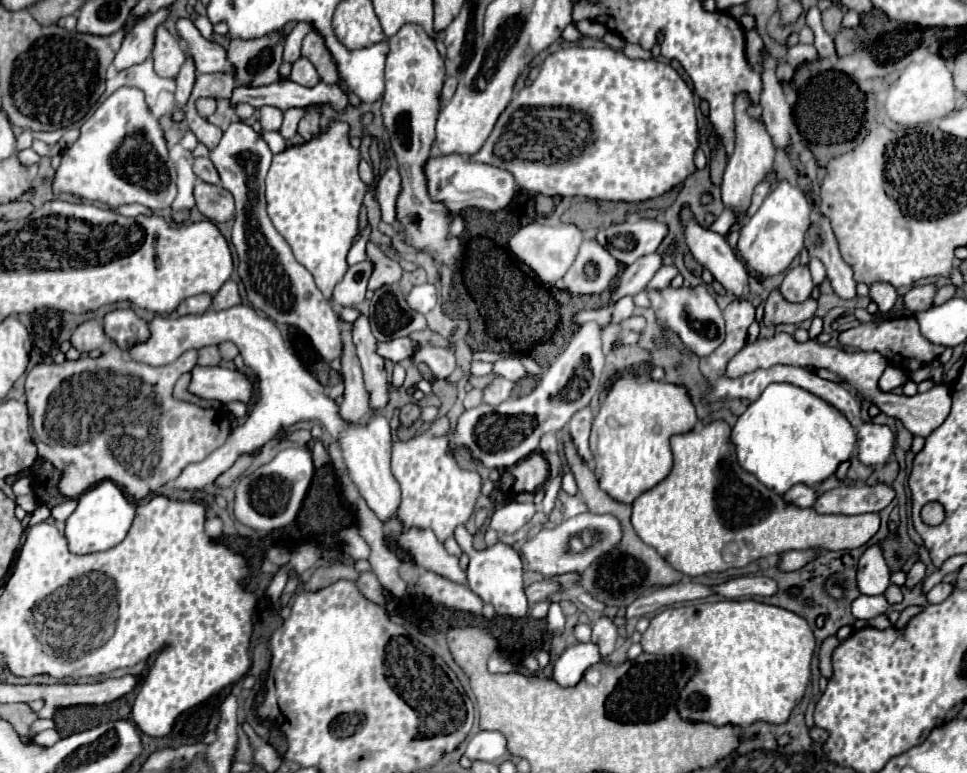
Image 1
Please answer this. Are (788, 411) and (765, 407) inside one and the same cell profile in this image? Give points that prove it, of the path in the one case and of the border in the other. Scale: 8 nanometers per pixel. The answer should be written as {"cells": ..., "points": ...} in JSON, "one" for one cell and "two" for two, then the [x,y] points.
{"cells":"one","points":[[776,405]]}

